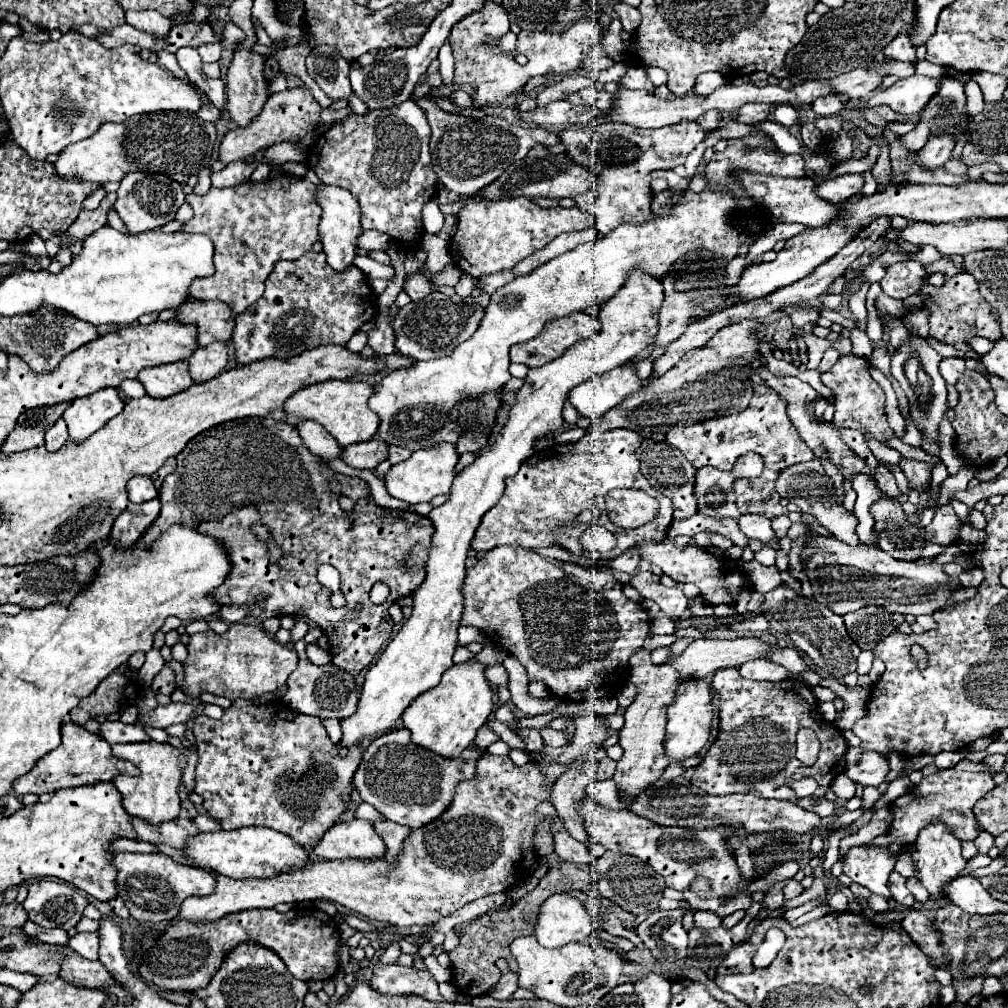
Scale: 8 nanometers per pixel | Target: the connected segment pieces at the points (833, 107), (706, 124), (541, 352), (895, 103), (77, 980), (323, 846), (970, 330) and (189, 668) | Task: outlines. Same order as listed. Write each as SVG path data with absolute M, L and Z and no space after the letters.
M826 96L826 98L814 100L814 104L812 104L812 110L818 116L836 116L836 114L840 114L842 108L844 108L844 104L836 96Z
M710 110L710 112L704 112L696 122L698 122L702 128L706 128L706 130L714 130L714 128L720 128L722 116L720 116L718 110Z
M574 312L570 316L550 320L536 338L526 344L514 344L510 348L510 360L530 368L544 366L562 356L562 352L572 344L594 336L598 330L600 322L586 312Z
M916 74L910 78L902 78L894 82L890 88L878 90L868 100L868 106L886 104L902 116L914 116L938 92L938 82L940 78L928 78L928 76L916 76Z
M68 944L58 946L58 954L62 956L62 962L60 962L62 968L60 968L58 978L66 980L70 984L84 984L88 988L114 984L114 980L110 978L110 974L102 966L102 962L98 962L98 960L90 962L86 958L78 956Z
M348 820L334 824L314 846L314 854L324 860L336 858L382 858L386 846L366 820Z
M962 272L952 278L946 278L942 286L932 286L928 280L924 280L920 294L926 296L922 308L930 312L928 322L930 322L930 336L936 338L938 342L944 342L948 346L954 346L958 350L970 352L970 338L974 336L984 336L990 340L1000 338L1000 326L998 326L998 316L990 308L990 304L980 296L978 292L978 282L972 274Z
M230 624L228 632L224 634L216 634L216 632L202 632L202 634L194 634L190 636L188 642L188 658L184 662L184 686L182 692L188 698L200 698L200 694L210 692L216 696L224 696L228 700L236 700L236 698L256 698L264 692L276 692L280 690L288 676L294 672L294 668L298 666L298 656L292 648L282 646L280 642L276 642L268 632L264 632L258 626L250 626L250 624Z

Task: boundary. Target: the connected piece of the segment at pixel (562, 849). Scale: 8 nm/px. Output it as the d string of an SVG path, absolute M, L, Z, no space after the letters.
M566 830L554 834L554 852L566 862L586 862L586 864L590 864L594 860L592 854L588 852L588 848L582 842L574 840Z

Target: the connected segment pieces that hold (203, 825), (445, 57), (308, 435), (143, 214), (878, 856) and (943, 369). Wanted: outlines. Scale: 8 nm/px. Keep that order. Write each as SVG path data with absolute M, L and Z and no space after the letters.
M198 814L196 818L192 818L192 822L198 826L200 832L214 832L214 830L220 830L220 824L218 824L214 818L206 816L206 814Z
M446 40L444 46L440 48L438 60L440 60L442 82L444 82L444 84L452 84L452 78L454 78L454 58L452 58L452 48L450 48L450 42L448 42L448 40Z
M302 420L298 422L298 432L306 444L306 448L310 448L310 452L314 452L320 458L338 458L340 456L340 446L338 442L334 442L334 438L314 420Z
M146 172L126 174L124 180L120 182L120 188L116 194L118 194L118 198L114 202L114 210L118 212L118 216L122 218L122 222L126 224L130 234L138 234L138 232L146 232L146 230L164 226L166 222L174 220L174 214L178 212L178 208L184 202L184 192L178 182L174 182L166 176L146 174Z
M854 846L848 850L848 854L844 856L844 874L852 878L852 882L866 886L872 894L880 894L884 898L890 898L890 890L888 890L888 876L894 870L894 862L896 858L882 848L874 848L874 850L866 850L864 846Z
M944 358L940 362L940 374L952 386L958 382L958 376L962 376L964 370L966 370L966 366L964 366L962 358Z

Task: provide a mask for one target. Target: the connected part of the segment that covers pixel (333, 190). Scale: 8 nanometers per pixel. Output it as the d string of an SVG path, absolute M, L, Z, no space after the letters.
M318 184L314 198L318 200L318 204L322 208L318 232L320 232L320 242L324 246L324 252L328 256L328 264L336 270L344 270L346 266L352 264L352 260L356 256L356 238L362 232L358 200L346 188L336 188L336 186L328 186L328 184Z

